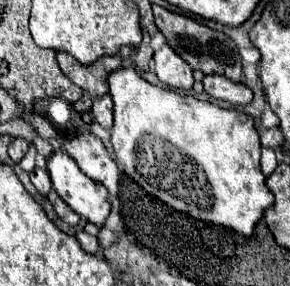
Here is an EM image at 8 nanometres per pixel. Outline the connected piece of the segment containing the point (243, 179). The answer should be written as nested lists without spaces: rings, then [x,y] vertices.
[[[120,68],[112,72],[108,82],[110,96],[114,100],[114,126],[110,142],[114,158],[124,166],[124,172],[148,194],[156,196],[170,208],[196,220],[232,228],[242,236],[252,236],[264,212],[274,204],[274,194],[268,190],[266,176],[260,170],[262,146],[254,120],[244,112],[226,110],[208,100],[152,86],[134,68]]]

